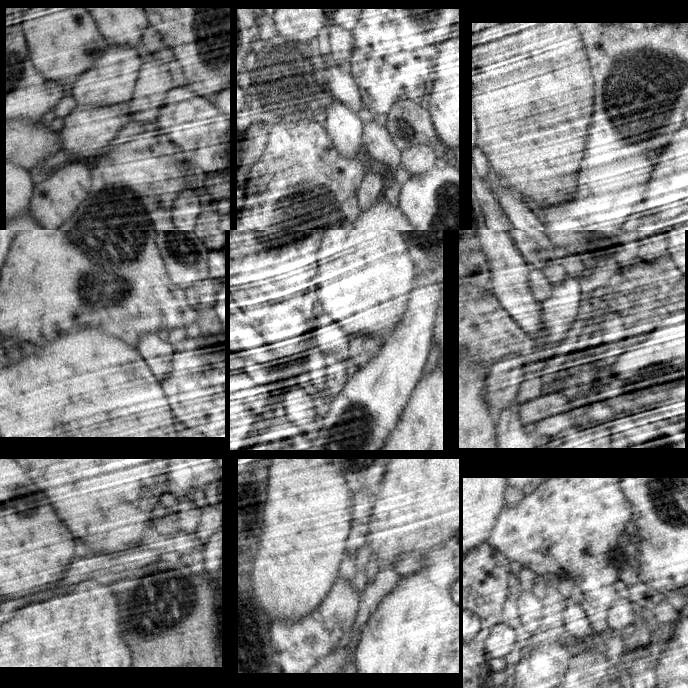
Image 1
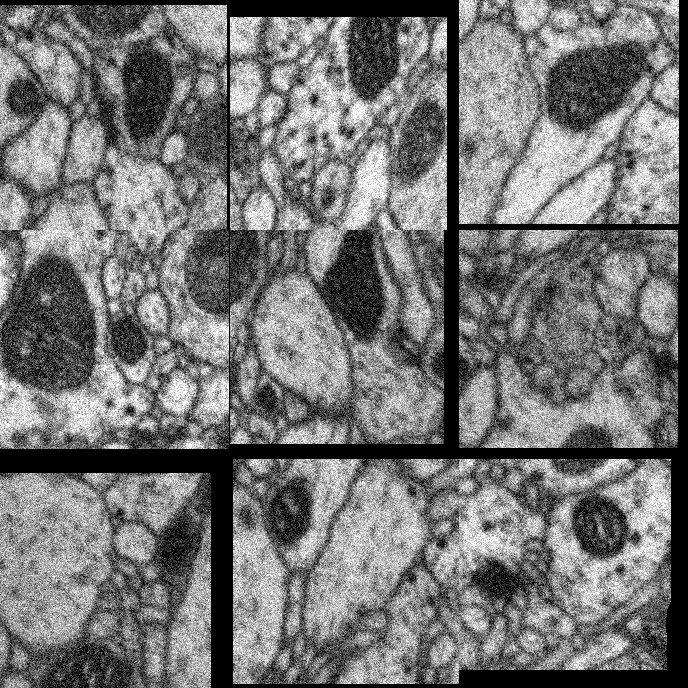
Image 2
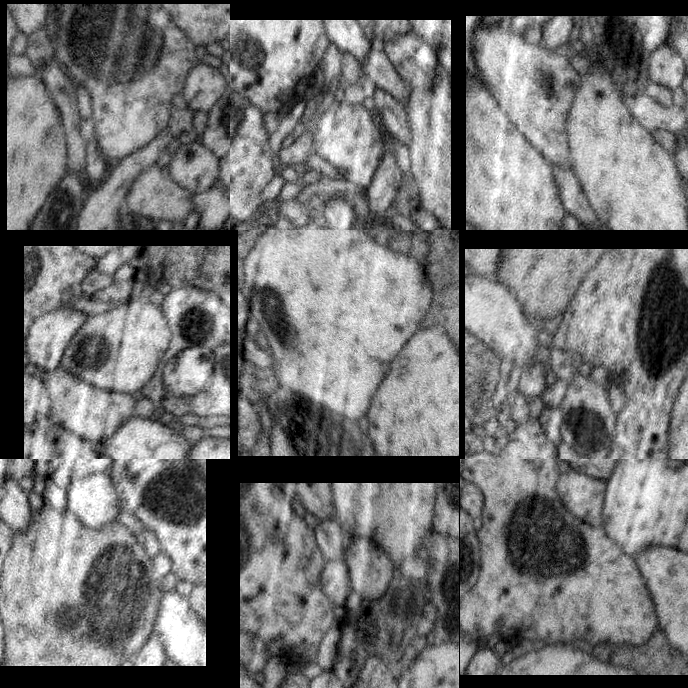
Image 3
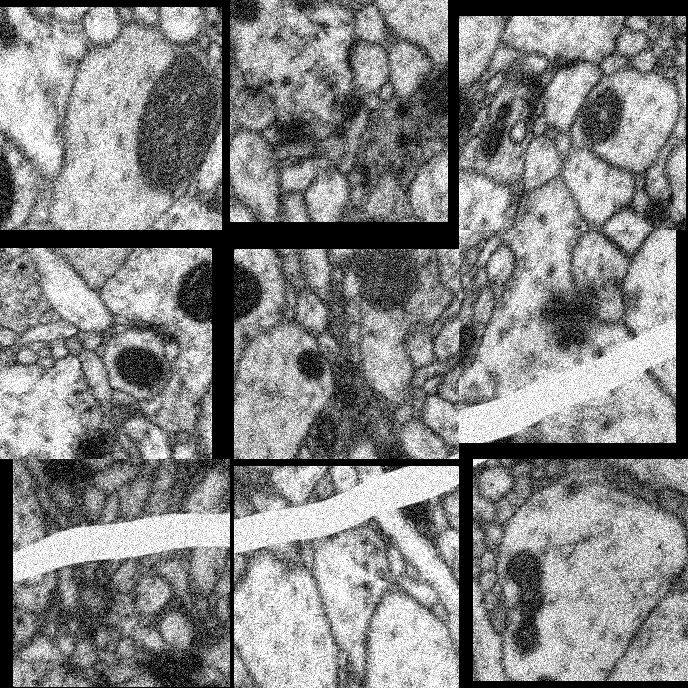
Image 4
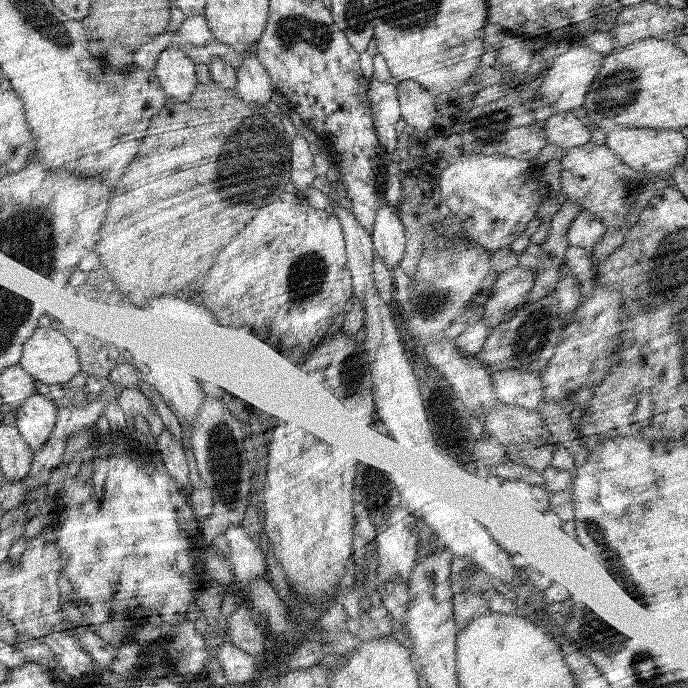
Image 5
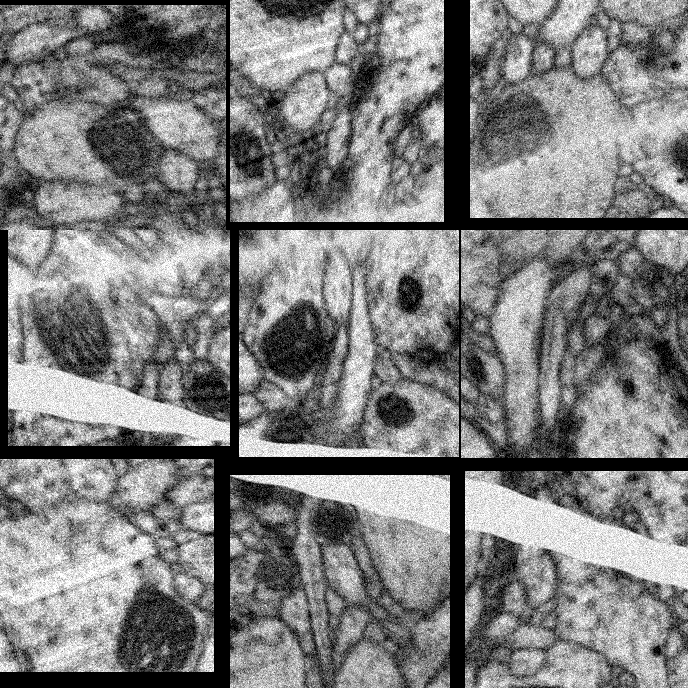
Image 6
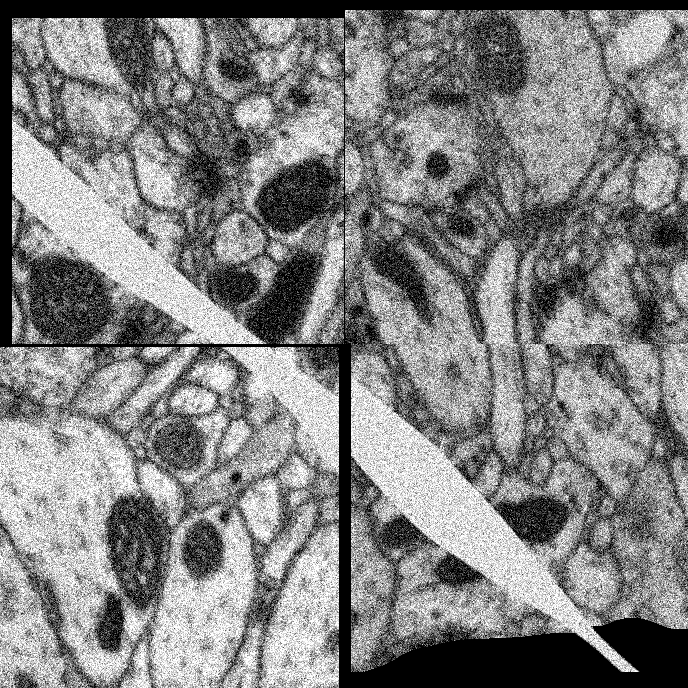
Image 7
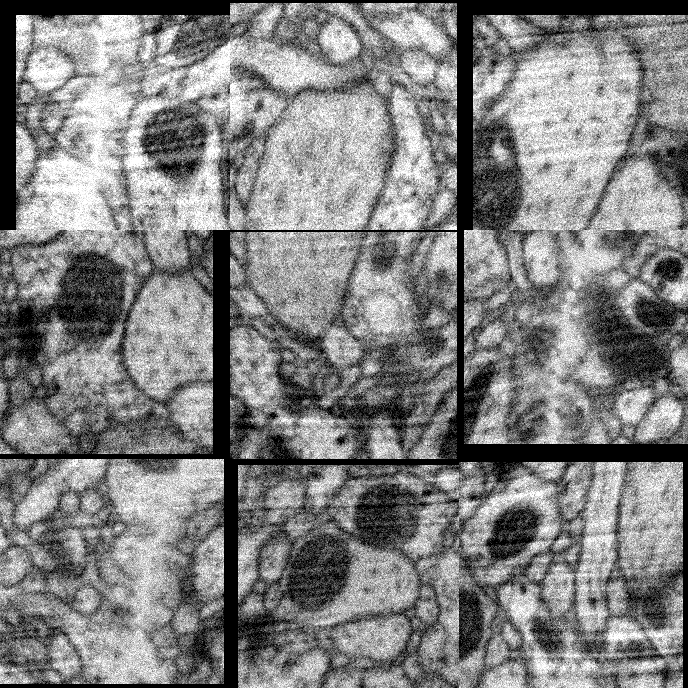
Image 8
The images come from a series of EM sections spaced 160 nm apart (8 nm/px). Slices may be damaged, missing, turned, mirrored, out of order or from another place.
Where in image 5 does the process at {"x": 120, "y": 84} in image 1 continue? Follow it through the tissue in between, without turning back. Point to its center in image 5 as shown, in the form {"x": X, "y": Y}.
{"x": 648, "y": 150}

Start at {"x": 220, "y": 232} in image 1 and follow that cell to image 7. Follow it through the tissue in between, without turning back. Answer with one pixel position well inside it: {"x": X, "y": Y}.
{"x": 239, "y": 239}

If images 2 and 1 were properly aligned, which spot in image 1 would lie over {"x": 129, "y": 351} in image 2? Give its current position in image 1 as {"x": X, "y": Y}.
{"x": 183, "y": 261}

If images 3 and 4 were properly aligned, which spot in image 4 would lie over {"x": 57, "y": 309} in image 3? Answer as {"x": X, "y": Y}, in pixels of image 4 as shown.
{"x": 590, "y": 55}

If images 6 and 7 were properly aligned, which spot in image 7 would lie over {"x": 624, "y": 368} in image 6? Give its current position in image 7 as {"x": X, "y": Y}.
{"x": 599, "y": 282}

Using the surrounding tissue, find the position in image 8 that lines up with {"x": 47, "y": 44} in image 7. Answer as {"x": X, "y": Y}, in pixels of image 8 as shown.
{"x": 415, "y": 578}

